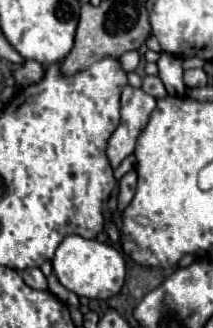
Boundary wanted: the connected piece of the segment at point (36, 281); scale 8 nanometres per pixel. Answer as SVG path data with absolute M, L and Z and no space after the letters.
M33 267L33 269L23 269L23 271L21 271L21 277L23 277L23 281L25 281L29 287L33 287L33 289L47 289L47 279L45 279L45 275L41 273L41 269L37 269L37 267Z

